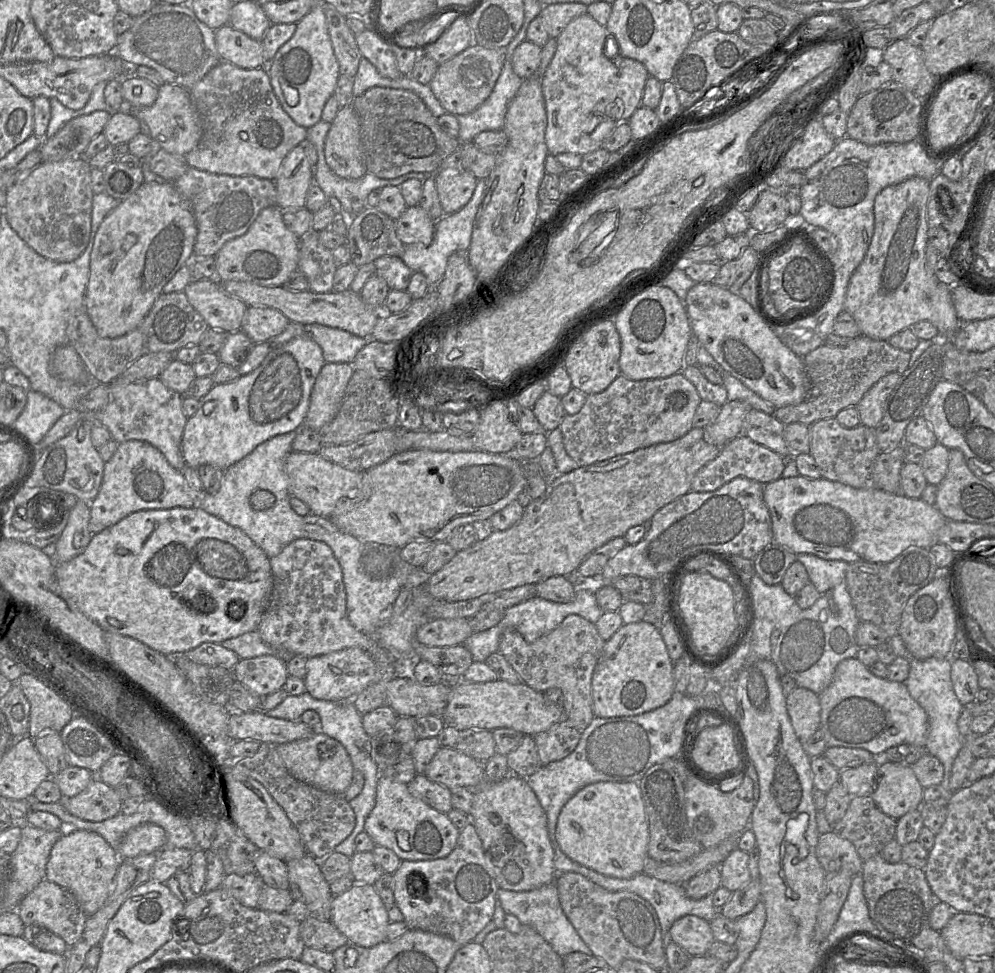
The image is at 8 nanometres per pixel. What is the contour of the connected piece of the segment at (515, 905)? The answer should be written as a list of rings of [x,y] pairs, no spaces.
[[[555,883],[524,892],[499,888],[497,899],[505,914],[517,917],[523,926],[535,929],[559,956],[564,957],[573,952],[582,952],[589,957],[594,956],[563,912]]]

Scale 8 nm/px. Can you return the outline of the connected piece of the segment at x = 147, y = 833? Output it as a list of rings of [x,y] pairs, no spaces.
[[[142,824],[131,829],[122,839],[118,854],[121,859],[159,852],[166,843],[165,830],[155,824]]]

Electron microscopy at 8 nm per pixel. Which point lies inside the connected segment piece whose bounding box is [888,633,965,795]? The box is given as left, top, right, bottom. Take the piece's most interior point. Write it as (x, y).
(929, 683)

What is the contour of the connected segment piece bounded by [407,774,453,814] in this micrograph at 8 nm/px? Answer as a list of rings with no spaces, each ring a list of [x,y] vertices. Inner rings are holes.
[[[417,774],[407,787],[412,796],[439,812],[447,814],[453,809],[452,792],[442,784],[431,781],[425,775]]]

